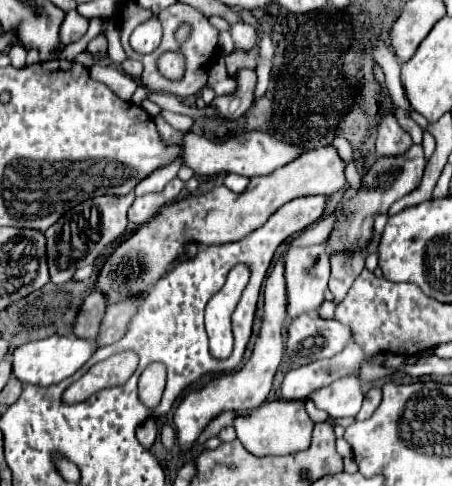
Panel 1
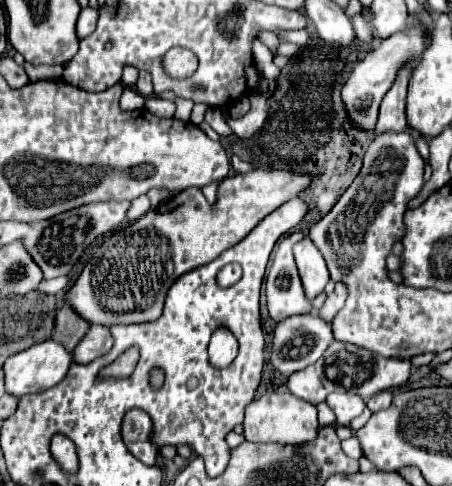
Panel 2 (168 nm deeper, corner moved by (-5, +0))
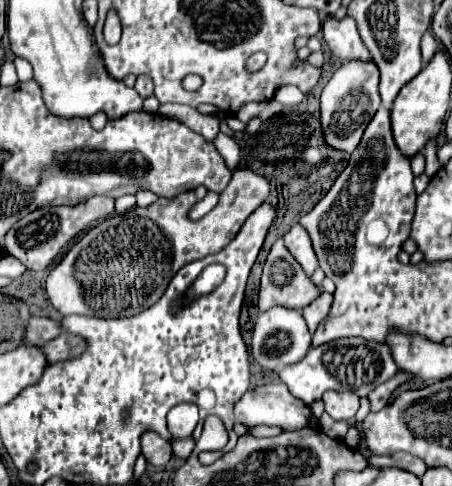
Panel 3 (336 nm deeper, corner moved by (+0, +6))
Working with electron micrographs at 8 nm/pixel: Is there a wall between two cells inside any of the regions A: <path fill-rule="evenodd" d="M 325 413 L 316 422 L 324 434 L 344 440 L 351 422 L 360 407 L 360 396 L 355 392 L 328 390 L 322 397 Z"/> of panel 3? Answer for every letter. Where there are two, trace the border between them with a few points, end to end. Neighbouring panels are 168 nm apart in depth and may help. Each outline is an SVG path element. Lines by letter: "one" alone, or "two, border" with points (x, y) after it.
A: two, border (325, 413), (328, 413), (334, 419), (345, 420), (350, 423)

